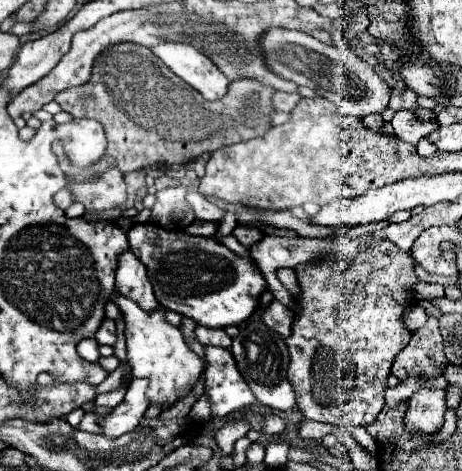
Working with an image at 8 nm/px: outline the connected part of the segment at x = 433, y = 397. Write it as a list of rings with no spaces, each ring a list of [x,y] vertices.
[[[422,387],[410,397],[404,423],[408,429],[414,429],[418,433],[434,433],[444,423],[444,411],[446,411],[446,391]]]

